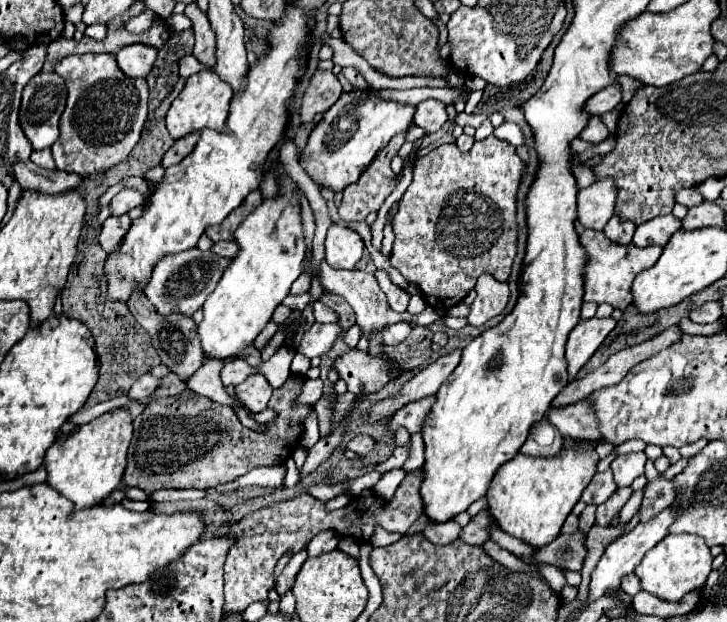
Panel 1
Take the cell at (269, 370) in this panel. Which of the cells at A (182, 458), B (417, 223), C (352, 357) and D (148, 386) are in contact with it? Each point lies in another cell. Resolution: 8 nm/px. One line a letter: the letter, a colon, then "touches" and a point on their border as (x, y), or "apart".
A: touches (283, 384)
B: apart
C: apart
D: apart

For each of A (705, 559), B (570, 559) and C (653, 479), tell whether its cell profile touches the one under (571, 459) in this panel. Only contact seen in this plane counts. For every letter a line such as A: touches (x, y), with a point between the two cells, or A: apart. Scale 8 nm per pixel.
A: apart
B: touches (549, 542)
C: apart

